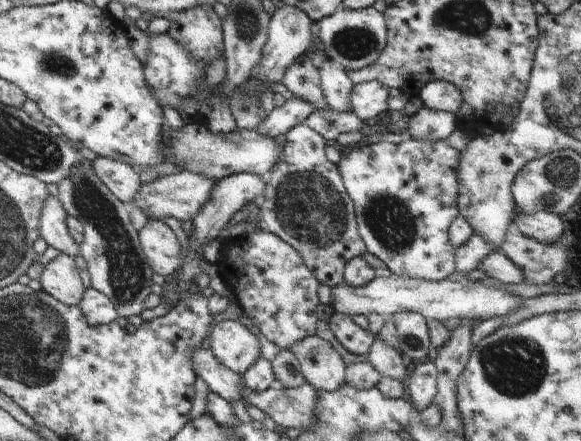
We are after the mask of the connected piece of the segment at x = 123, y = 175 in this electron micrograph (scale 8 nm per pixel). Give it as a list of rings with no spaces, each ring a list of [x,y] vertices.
[[[96,158],[94,168],[98,172],[98,178],[110,188],[110,192],[118,196],[118,200],[126,206],[132,206],[138,192],[142,192],[140,174],[136,174],[136,170],[132,170],[128,164],[108,158]]]

